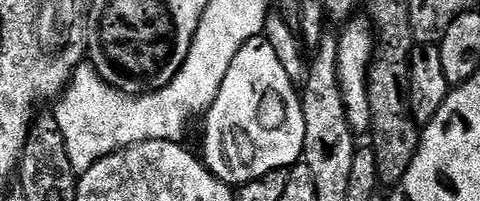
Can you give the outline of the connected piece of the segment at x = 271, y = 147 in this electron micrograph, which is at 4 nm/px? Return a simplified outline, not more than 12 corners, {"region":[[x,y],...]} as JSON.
{"region":[[265,37],[203,116],[229,185],[301,162],[301,92]]}

